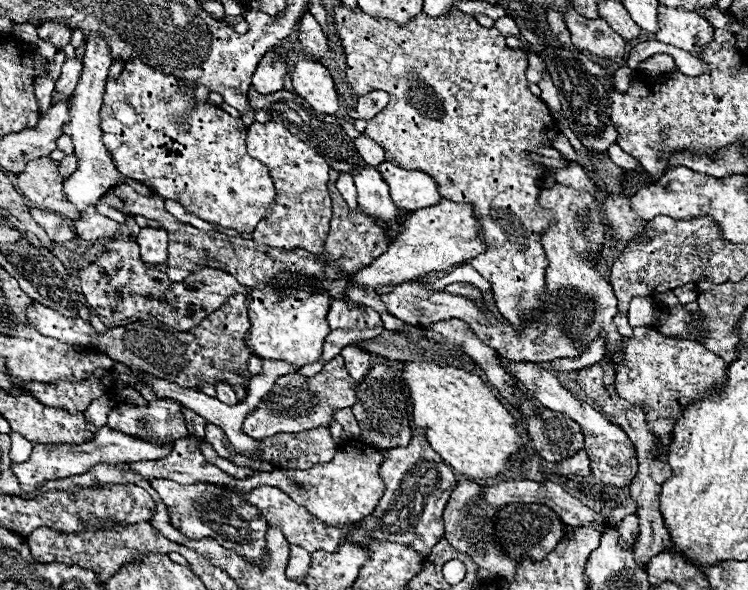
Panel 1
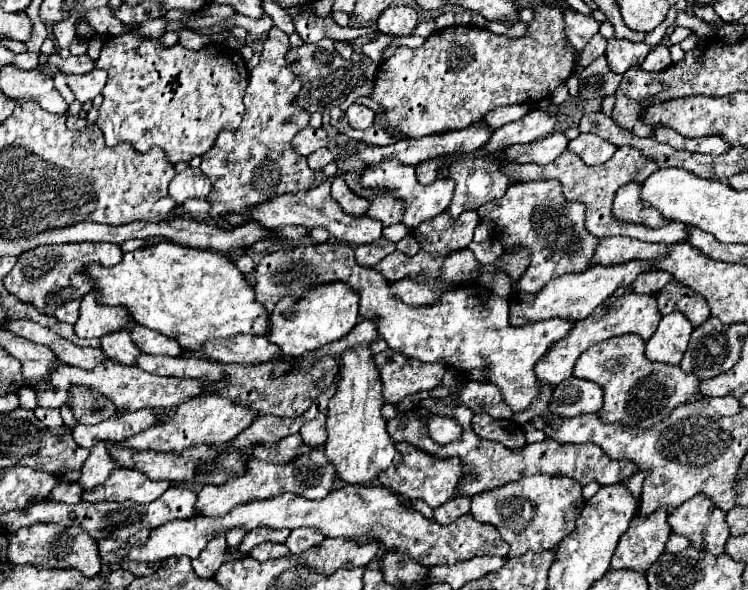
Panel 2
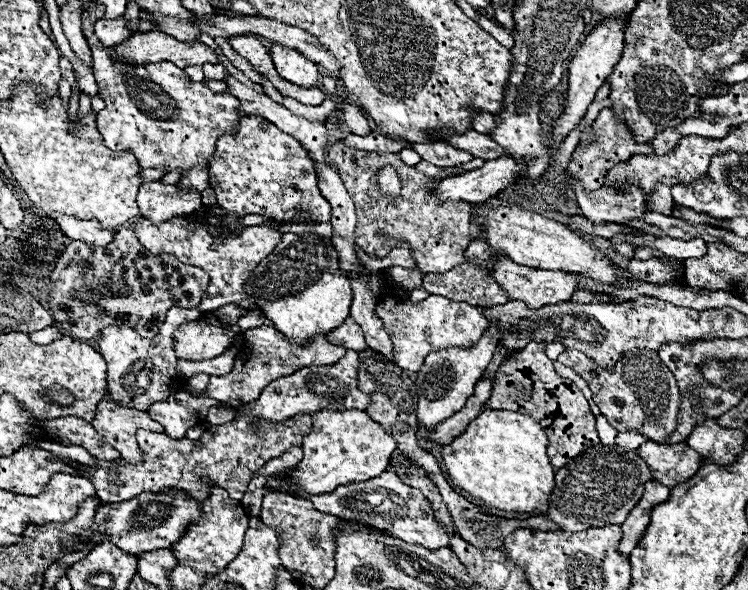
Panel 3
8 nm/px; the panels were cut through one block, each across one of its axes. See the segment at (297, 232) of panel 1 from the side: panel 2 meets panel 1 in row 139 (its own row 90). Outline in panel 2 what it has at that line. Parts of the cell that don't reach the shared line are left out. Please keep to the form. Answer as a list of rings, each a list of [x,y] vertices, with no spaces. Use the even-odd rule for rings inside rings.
[[[274,26],[268,32],[268,40],[264,42],[264,48],[262,48],[262,54],[260,54],[260,62],[250,72],[250,78],[248,78],[248,88],[246,88],[246,96],[244,96],[246,112],[244,112],[240,128],[236,132],[222,132],[222,134],[218,134],[218,140],[216,140],[214,148],[202,156],[200,170],[212,182],[212,192],[208,194],[208,202],[212,204],[210,206],[210,216],[220,226],[228,226],[228,216],[230,214],[238,214],[244,220],[248,220],[250,218],[250,210],[256,208],[258,204],[270,202],[270,200],[274,200],[274,198],[278,198],[282,194],[298,194],[298,192],[310,188],[314,178],[316,178],[314,172],[308,168],[306,158],[298,156],[292,150],[292,146],[290,146],[292,136],[298,130],[308,126],[310,114],[306,110],[302,110],[300,106],[292,104],[292,100],[298,94],[302,82],[286,68],[284,56],[286,56],[288,50],[290,50],[288,36]]]

